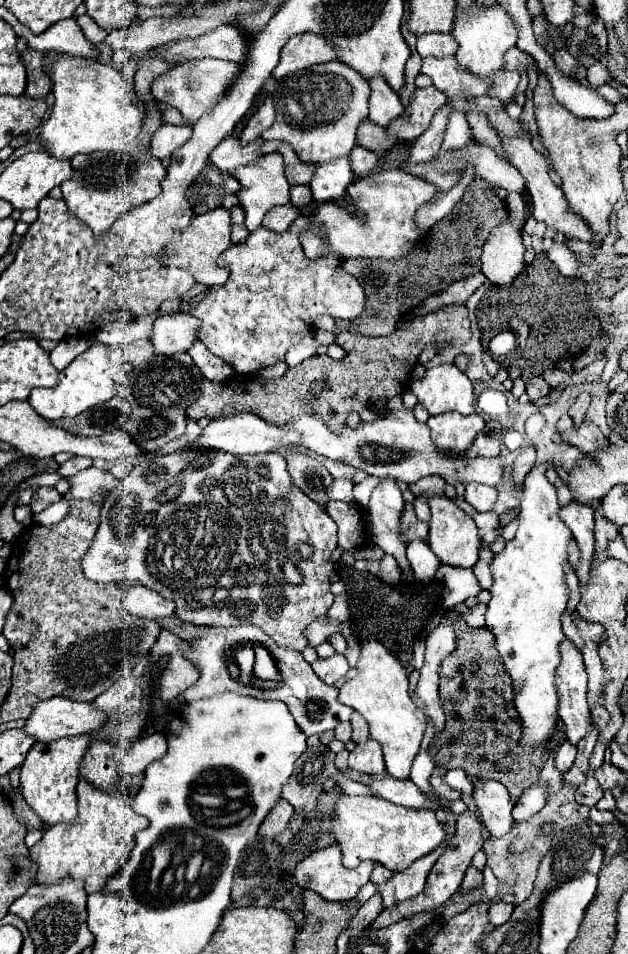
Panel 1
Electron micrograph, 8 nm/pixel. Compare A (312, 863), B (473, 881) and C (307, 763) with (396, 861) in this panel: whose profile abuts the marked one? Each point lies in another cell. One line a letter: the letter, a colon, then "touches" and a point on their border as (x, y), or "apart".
A: touches (348, 867)
B: apart
C: touches (356, 795)

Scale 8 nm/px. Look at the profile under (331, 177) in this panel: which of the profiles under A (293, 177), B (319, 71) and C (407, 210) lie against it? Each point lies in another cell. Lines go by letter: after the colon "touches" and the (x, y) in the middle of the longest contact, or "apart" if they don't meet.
A: touches (312, 174)
B: touches (332, 159)
C: touches (346, 196)

